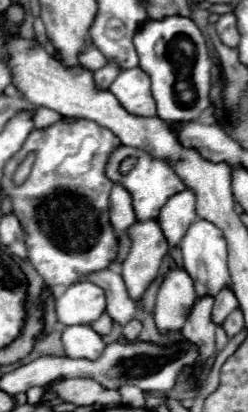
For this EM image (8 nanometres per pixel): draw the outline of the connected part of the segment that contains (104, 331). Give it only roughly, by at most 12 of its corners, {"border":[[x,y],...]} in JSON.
{"border":[[108,313],[92,323],[94,331],[108,335],[114,321]]}

